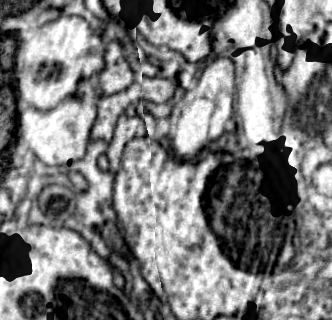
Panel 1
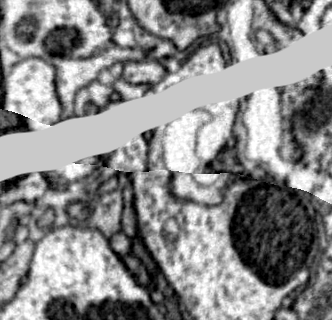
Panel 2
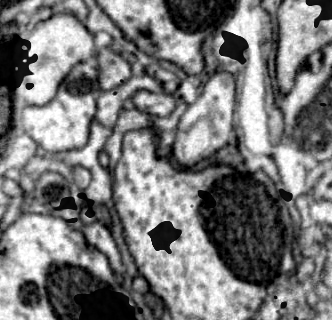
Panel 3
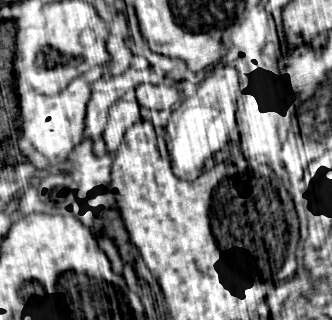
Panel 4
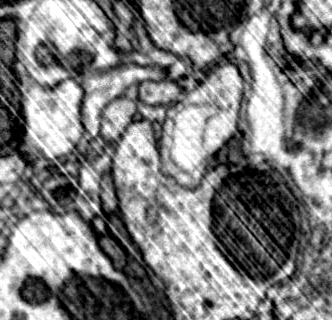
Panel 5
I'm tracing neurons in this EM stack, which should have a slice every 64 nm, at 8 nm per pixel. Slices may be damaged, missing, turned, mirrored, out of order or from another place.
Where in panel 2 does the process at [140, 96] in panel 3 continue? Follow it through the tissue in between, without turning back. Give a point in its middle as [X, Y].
[136, 72]

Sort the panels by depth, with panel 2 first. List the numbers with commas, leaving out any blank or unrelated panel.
2, 5, 4, 1, 3

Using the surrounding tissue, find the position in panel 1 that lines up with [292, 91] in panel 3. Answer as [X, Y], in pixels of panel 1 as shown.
[290, 80]

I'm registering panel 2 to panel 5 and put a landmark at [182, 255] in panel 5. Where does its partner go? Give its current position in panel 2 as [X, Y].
[200, 269]

